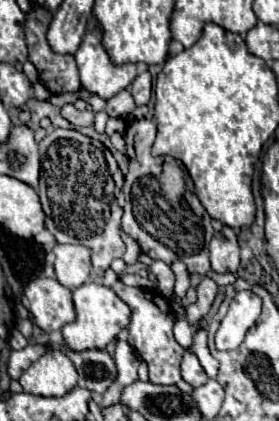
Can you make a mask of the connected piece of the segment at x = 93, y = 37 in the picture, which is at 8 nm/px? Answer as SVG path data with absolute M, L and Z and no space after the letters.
M89 26L75 52L75 60L83 88L91 94L109 100L135 80L137 68L131 62L113 64L101 44L101 38L103 30L97 26Z

